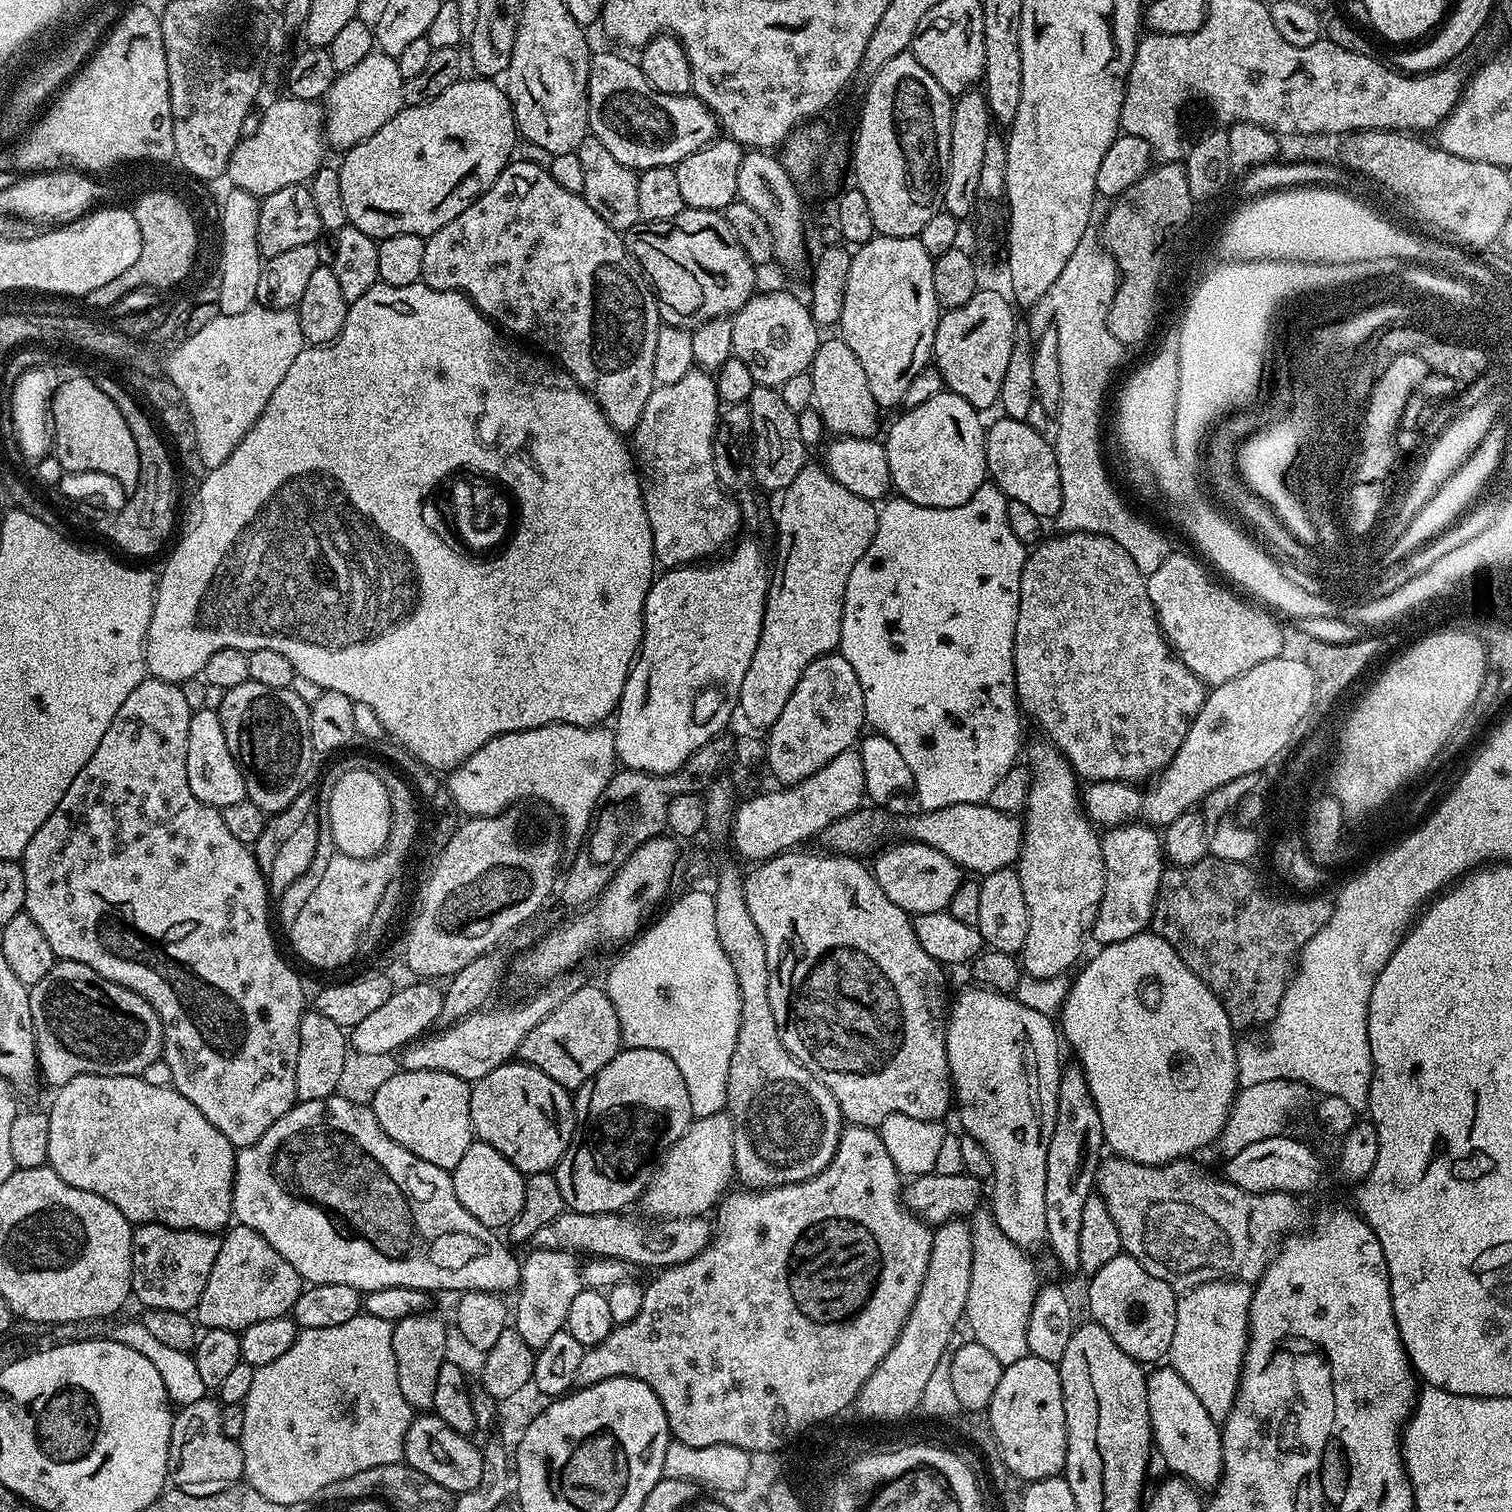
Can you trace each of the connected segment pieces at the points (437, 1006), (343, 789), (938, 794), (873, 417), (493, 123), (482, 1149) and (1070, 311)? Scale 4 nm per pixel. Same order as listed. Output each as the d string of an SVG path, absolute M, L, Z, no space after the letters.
M412 982L405 988L397 987L390 998L386 998L386 1006L378 1006L363 1022L358 1022L350 1030L350 1044L357 1053L368 1055L386 1055L403 1049L415 1042L433 1027L442 1010L444 992L436 989L432 982Z
M362 769L343 774L330 794L328 809L334 842L343 855L366 858L375 856L384 848L392 821L390 798L386 786L382 786L382 782L374 774Z
M986 482L962 506L931 508L918 506L903 498L888 498L879 505L876 518L876 533L862 558L854 562L850 578L846 582L842 634L839 655L854 666L858 682L864 691L864 718L873 724L879 735L890 738L898 746L906 766L910 766L912 788L916 792L919 807L925 812L959 804L982 804L987 801L990 790L1002 782L1012 768L1017 767L1016 755L1020 752L1020 720L1022 709L1016 698L1016 671L1014 670L1014 634L1018 622L1022 570L1028 560L1026 545L1014 538L1006 522L1009 499L995 482Z
M834 336L830 339L827 337L821 341L818 350L815 351L812 363L809 365L808 374L808 384L815 409L820 413L820 419L823 421L825 429L830 434L832 432L831 435L838 438L848 436L873 439L878 434L876 432L878 430L878 414L880 414L879 404L874 402L874 396L866 381L866 372L862 369L861 362L841 337Z
M460 79L454 86L450 86L450 90L442 90L442 94L438 94L438 98L430 98L430 102L409 104L401 108L398 114L394 114L394 118L390 118L390 122L386 122L386 126L382 126L382 130L370 134L362 142L358 142L353 148L349 148L343 153L344 161L338 164L338 171L342 184L342 203L346 206L346 218L351 227L362 230L362 234L371 236L377 242L398 234L418 234L427 238L433 236L438 230L442 230L442 226L446 226L446 222L454 222L454 218L458 218L458 214L462 214L462 210L466 210L466 206L470 206L483 192L490 190L490 186L494 186L498 174L502 174L502 170L514 156L512 147L515 146L516 140L518 141L516 119L512 113L512 103L508 100L507 91L501 85L499 88L495 79L471 79Z
M473 1142L462 1154L462 1162L451 1169L454 1182L454 1194L462 1206L478 1222L482 1222L487 1228L493 1230L507 1229L509 1224L518 1218L518 1210L522 1210L522 1194L524 1193L525 1173L520 1172L511 1164L494 1146Z
M1090 230L1082 238L1082 242L1078 242L1078 250L1074 250L1074 254L1070 254L1070 262L1066 262L1066 267L1062 269L1062 274L1058 274L1058 278L1054 282L1054 286L1050 286L1050 290L1045 294L1042 301L1042 308L1052 315L1050 320L1051 327L1056 328L1058 334L1058 358L1061 364L1061 402L1059 408L1054 415L1054 428L1056 424L1056 440L1054 436L1054 447L1056 449L1055 462L1058 464L1059 481L1062 483L1062 506L1059 513L1054 518L1054 524L1061 533L1065 532L1088 532L1100 533L1102 530L1110 530L1112 528L1112 506L1114 506L1114 498L1112 491L1117 487L1113 481L1109 481L1106 476L1106 466L1104 464L1104 448L1100 445L1100 419L1104 416L1104 395L1108 392L1108 387L1112 384L1112 375L1120 368L1120 363L1125 363L1126 350L1119 345L1118 338L1114 338L1114 334L1105 331L1105 309L1108 307L1108 301L1112 297L1113 286L1113 270L1111 260L1108 260L1106 250L1104 249L1101 237L1095 236L1095 231Z

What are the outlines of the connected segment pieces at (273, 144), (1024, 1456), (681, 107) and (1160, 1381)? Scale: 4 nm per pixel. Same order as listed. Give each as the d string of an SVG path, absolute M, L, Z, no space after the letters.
M282 96L261 111L259 117L259 129L242 138L231 155L226 173L230 184L263 198L286 186L307 183L325 161L325 109L317 101Z
M1031 1354L1007 1365L1001 1371L998 1390L994 1390L986 1413L1009 1473L1020 1476L1024 1482L1045 1480L1063 1473L1068 1427L1057 1365Z
M600 52L591 57L588 61L588 130L591 135L598 138L598 142L602 142L602 146L606 146L606 150L610 150L610 154L614 154L614 158L618 158L618 162L622 162L622 166L633 170L643 170L645 168L653 168L654 166L673 167L678 162L682 162L682 158L686 158L686 154L694 154L694 150L702 150L707 144L712 143L718 136L718 125L716 116L698 97L691 94L686 96L675 96L674 94L666 94L659 92L640 69L639 63L623 60L620 56L615 56L612 52Z
M1171 1366L1153 1367L1146 1379L1154 1448L1158 1456L1164 1459L1165 1466L1169 1468L1167 1471L1190 1481L1197 1489L1215 1489L1220 1482L1220 1475L1224 1473L1221 1425L1210 1418L1210 1414L1206 1414L1206 1406L1198 1402L1194 1390L1186 1386L1186 1382Z

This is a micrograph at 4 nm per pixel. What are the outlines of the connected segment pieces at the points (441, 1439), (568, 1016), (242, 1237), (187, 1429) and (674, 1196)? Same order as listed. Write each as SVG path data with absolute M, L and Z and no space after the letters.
M420 1414L413 1419L404 1439L404 1460L414 1470L426 1478L438 1482L447 1492L453 1494L468 1493L481 1481L483 1451L468 1441L462 1432L455 1432L442 1418L434 1414Z
M585 983L578 990L574 990L574 994L567 996L562 1006L558 1006L550 1015L542 1018L542 1022L538 1022L538 1026L534 1026L534 1030L530 1030L526 1038L522 1038L518 1056L523 1063L534 1066L542 1070L542 1074L554 1078L554 1082L558 1082L563 1088L575 1090L589 1083L596 1072L602 1070L602 1066L606 1066L621 1051L622 1041L618 1014L614 1014L614 1006L610 1002L608 993L603 987L596 985L595 988L594 985Z
M236 1224L223 1233L218 1250L218 1258L214 1258L214 1266L210 1270L210 1278L206 1282L206 1290L202 1290L202 1298L194 1309L194 1319L201 1329L225 1328L237 1334L245 1328L254 1326L254 1322L266 1322L266 1318L278 1318L291 1313L294 1302L298 1302L298 1294L302 1290L302 1281L298 1270L262 1238L245 1224Z
M205 1398L185 1404L172 1417L168 1475L171 1483L186 1494L218 1494L232 1487L244 1474L244 1455L239 1443L222 1430L221 1405L212 1400Z
M727 1111L710 1114L710 1118L693 1119L692 1125L678 1138L673 1148L663 1153L660 1169L656 1177L647 1181L642 1193L642 1205L652 1218L675 1218L678 1216L704 1216L719 1205L722 1197L729 1191L728 1183L734 1180L734 1126Z

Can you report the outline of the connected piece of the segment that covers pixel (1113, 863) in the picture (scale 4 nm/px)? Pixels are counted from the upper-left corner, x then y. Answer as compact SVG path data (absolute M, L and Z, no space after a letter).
M1129 822L1107 829L1101 835L1100 845L1104 859L1104 893L1090 936L1097 940L1097 945L1103 946L1126 942L1126 938L1134 938L1151 925L1166 857L1161 833L1153 825L1143 822Z

